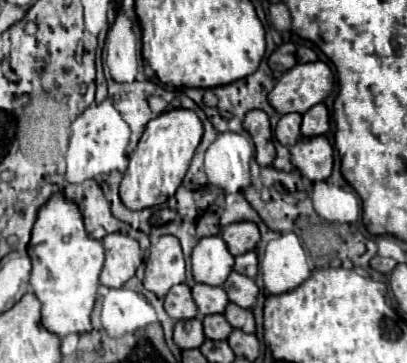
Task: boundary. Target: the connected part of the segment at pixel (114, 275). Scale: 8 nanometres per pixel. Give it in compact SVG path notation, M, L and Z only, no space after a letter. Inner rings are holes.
M120 232L106 234L102 242L106 250L106 262L100 274L100 284L108 288L120 288L142 264L142 250L134 238Z

